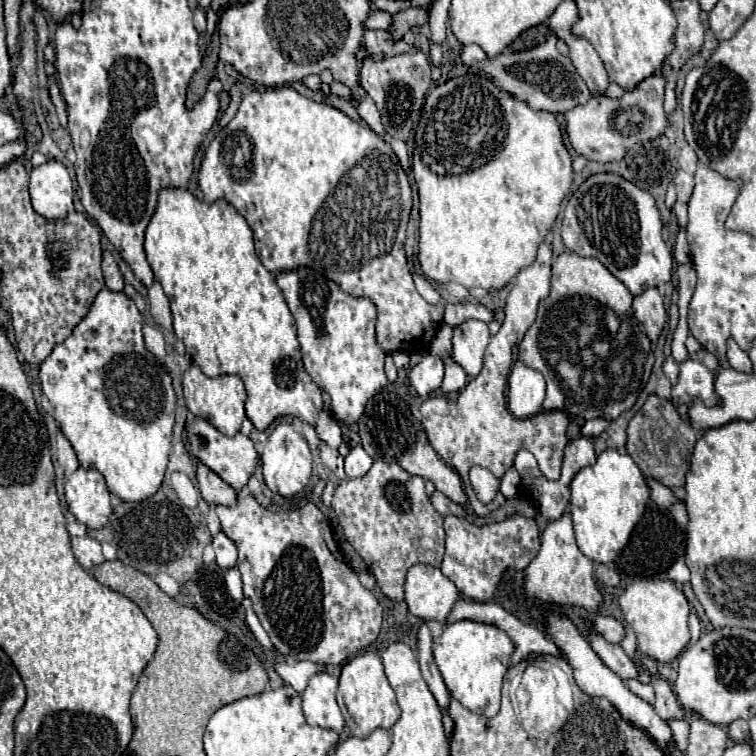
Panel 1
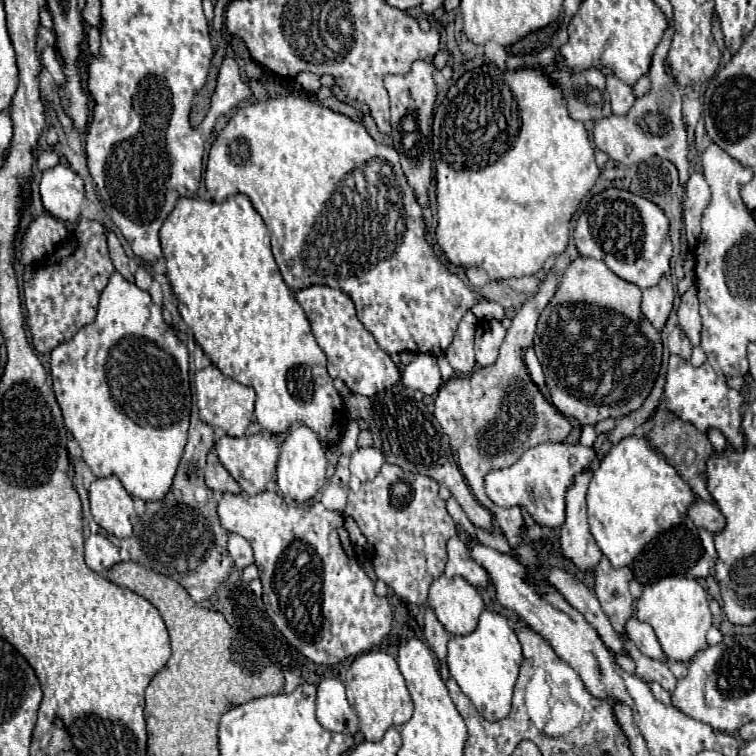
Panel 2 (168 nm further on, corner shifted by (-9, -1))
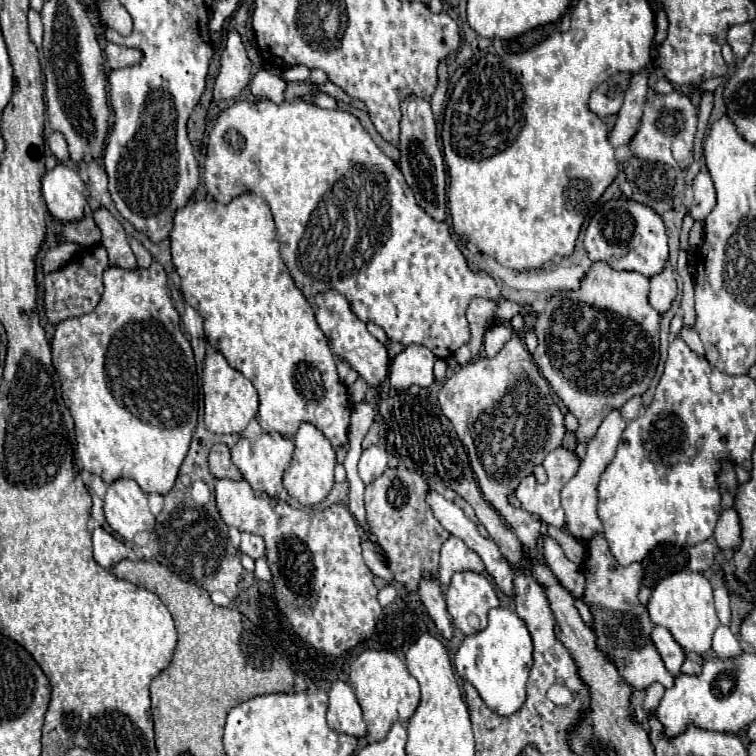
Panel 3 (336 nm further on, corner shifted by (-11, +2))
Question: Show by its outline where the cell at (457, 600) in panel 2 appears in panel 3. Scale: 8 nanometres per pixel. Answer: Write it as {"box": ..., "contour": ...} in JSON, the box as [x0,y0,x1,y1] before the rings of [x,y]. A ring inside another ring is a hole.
{"box":[445,572,499,636],"contour":[[[457,572],[445,590],[445,602],[453,624],[467,636],[481,632],[487,626],[487,612],[499,606],[493,584],[477,572]]]}

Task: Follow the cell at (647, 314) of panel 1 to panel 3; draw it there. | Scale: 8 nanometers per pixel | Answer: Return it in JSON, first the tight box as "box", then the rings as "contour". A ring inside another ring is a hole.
{"box":[649,266,677,314],"contour":[[[667,266],[663,272],[651,278],[651,290],[649,290],[649,304],[659,312],[665,314],[673,300],[677,296],[677,284],[673,276],[673,268]]]}

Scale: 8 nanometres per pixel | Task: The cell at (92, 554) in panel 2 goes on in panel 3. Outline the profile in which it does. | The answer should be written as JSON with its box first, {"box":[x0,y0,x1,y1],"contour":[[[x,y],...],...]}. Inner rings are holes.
{"box":[93,528,127,570],"contour":[[[103,528],[93,530],[93,556],[99,566],[111,570],[115,564],[125,560],[127,554],[127,546],[121,540],[111,536]]]}

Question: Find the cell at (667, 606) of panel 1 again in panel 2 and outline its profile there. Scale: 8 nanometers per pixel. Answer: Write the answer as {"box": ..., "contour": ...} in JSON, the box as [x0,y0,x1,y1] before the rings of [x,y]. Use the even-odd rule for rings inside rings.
{"box":[637,577,713,661],"contour":[[[669,577],[661,579],[653,585],[647,585],[643,589],[641,599],[637,601],[637,619],[649,623],[657,639],[667,655],[667,659],[673,661],[689,661],[697,651],[707,647],[707,631],[713,625],[709,603],[707,603],[707,593],[701,587],[701,583],[693,577]]]}

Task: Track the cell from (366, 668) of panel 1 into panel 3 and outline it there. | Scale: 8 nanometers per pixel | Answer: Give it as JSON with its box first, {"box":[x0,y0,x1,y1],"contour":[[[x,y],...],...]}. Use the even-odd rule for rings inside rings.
{"box":[351,650,419,742],"contour":[[[365,650],[351,664],[351,688],[363,710],[369,742],[383,740],[393,722],[407,722],[419,704],[419,684],[409,674],[405,662],[389,650]]]}

